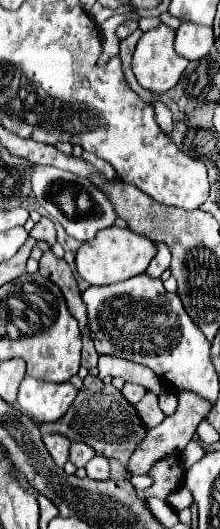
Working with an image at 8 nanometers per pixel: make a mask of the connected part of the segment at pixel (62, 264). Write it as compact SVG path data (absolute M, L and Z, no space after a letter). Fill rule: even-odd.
M49 250L39 260L39 274L47 276L51 282L55 282L61 288L61 292L63 292L63 296L67 300L67 306L71 310L71 314L77 318L77 322L81 326L81 332L85 336L89 336L87 310L85 310L85 304L81 300L81 294L79 294L79 288L77 288L77 282L75 282L75 276L73 276L69 264L63 258L57 258Z

